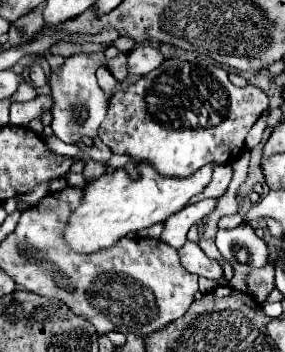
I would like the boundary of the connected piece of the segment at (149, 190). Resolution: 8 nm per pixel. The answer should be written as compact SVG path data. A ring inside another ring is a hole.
M139 163L137 167L141 171L141 179L137 181L129 179L123 169L117 169L115 173L107 173L83 187L81 203L71 213L63 231L63 239L75 253L91 255L99 249L115 245L115 241L127 233L137 233L155 223L163 223L173 213L181 211L193 195L199 195L209 185L215 163L205 165L189 179L165 179L145 163Z

